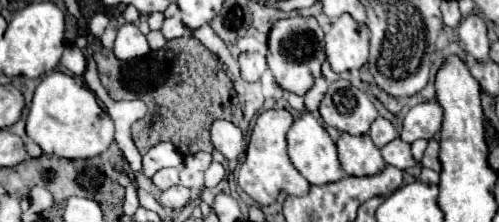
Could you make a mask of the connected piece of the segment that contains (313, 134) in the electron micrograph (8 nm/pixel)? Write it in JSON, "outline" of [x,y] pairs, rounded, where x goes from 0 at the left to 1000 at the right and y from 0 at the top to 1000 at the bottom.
{"outline":[[[649,342],[629,360],[629,387],[609,423],[609,505],[589,532],[589,559],[577,586],[577,703],[585,721],[585,739],[593,748],[593,766],[621,820],[621,829],[653,829],[653,820],[673,820],[685,811],[693,784],[681,757],[677,703],[673,703],[673,649],[665,640],[661,604],[649,586],[649,568],[637,550],[633,532],[633,495],[641,477],[641,450],[649,441],[657,405],[657,378],[649,360]]]}

